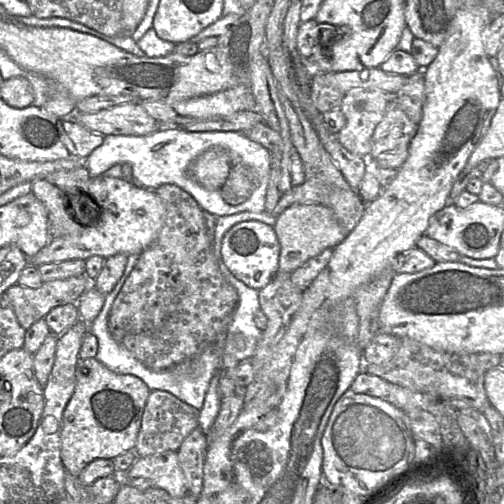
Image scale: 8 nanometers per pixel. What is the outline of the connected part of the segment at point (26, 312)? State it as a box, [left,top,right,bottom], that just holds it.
[4,275,90,330]

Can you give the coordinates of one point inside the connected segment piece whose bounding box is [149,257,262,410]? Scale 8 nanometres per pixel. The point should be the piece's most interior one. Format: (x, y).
(188, 381)

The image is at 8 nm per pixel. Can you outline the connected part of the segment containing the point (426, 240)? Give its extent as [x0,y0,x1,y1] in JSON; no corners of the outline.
[416,234,498,269]

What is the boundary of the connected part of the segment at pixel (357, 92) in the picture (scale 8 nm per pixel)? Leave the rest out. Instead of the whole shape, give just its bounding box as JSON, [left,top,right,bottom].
[336,89,391,158]

